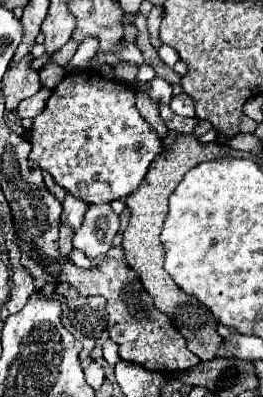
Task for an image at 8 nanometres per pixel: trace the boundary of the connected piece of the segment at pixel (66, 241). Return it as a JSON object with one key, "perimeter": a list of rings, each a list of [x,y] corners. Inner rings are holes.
{"perimeter":[[[60,224],[60,254],[66,258],[68,252],[72,250],[72,228],[68,228],[66,224]]]}

